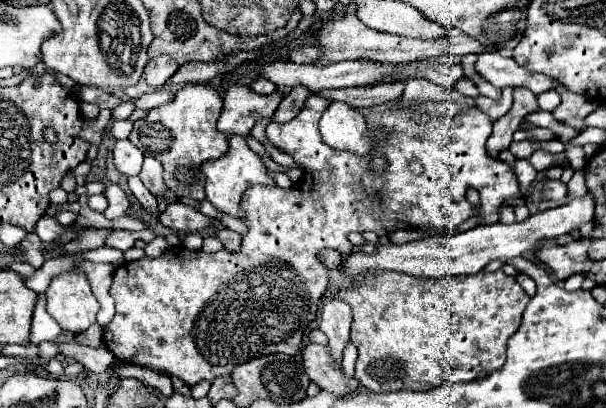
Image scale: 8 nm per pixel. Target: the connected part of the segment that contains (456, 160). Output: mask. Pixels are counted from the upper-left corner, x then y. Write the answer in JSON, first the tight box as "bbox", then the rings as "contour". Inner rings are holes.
{"bbox":[103,95,521,387],"contour":[[[311,95],[295,119],[287,123],[273,121],[267,127],[267,139],[293,157],[303,169],[303,181],[289,189],[281,189],[279,185],[253,185],[245,191],[241,209],[247,213],[243,219],[247,233],[241,235],[243,243],[237,253],[229,253],[227,249],[219,253],[203,253],[179,245],[167,249],[161,257],[143,257],[115,269],[109,293],[115,299],[117,313],[103,331],[103,343],[117,361],[177,377],[187,387],[193,387],[203,379],[213,381],[215,377],[227,377],[233,367],[255,357],[273,353],[297,355],[303,349],[305,331],[315,319],[317,303],[329,285],[329,267],[319,257],[321,249],[353,251],[349,241],[349,233],[353,231],[373,231],[383,237],[399,229],[455,229],[477,211],[481,223],[493,223],[497,221],[497,209],[507,199],[521,197],[521,185],[513,169],[505,161],[493,159],[487,153],[485,143],[491,135],[491,119],[477,107],[465,107],[459,115],[449,119],[447,115],[415,109],[421,103],[395,99],[387,103],[387,111],[371,109],[365,113],[371,135],[371,153],[357,155],[323,143],[319,119],[327,105],[327,99]],[[423,115],[429,117],[427,123],[415,121]],[[377,127],[389,131],[389,135],[377,139]],[[373,153],[383,155],[387,161],[381,173],[371,167]],[[469,189],[479,193],[477,205],[469,203]]]}

